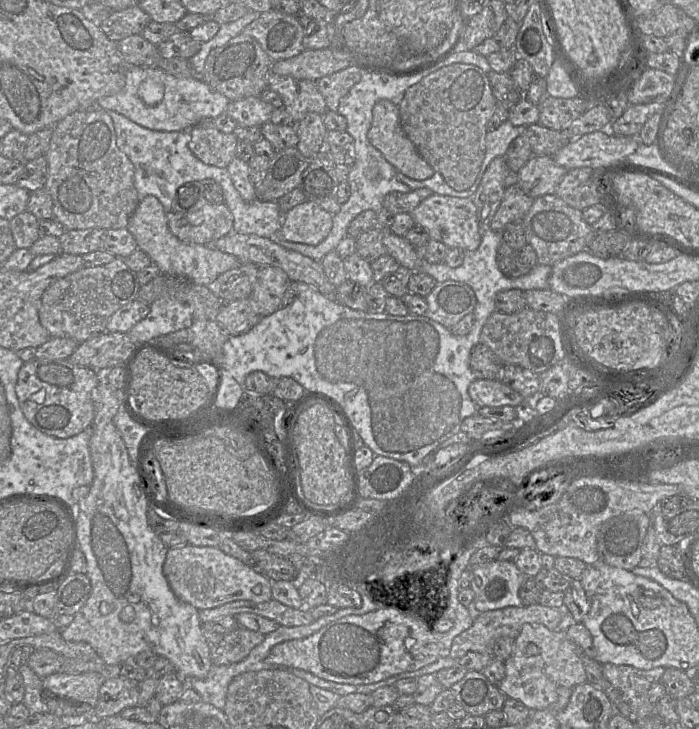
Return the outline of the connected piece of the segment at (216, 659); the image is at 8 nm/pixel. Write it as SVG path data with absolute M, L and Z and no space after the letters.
M238 627L211 648L214 665L230 665L243 660L250 651L260 644L265 635L244 627Z

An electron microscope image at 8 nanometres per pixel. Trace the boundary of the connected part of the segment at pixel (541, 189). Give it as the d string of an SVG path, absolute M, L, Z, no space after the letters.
M532 156L517 172L518 185L532 198L555 191L567 173L567 169L558 165L552 156Z

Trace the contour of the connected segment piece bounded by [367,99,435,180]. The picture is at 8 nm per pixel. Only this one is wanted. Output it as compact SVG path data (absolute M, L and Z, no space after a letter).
M387 99L379 100L373 107L372 115L372 123L367 137L384 158L399 172L411 179L425 180L432 177L434 169L422 158L402 129L398 106Z

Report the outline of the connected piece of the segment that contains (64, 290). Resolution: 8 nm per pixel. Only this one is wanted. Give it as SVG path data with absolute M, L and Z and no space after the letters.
M115 257L108 264L95 267L82 267L76 272L58 279L52 283L43 293L39 307L39 320L41 325L48 331L50 337L62 337L82 343L89 338L103 333L110 317L122 306L137 299L140 284L137 272L130 269L124 259Z

